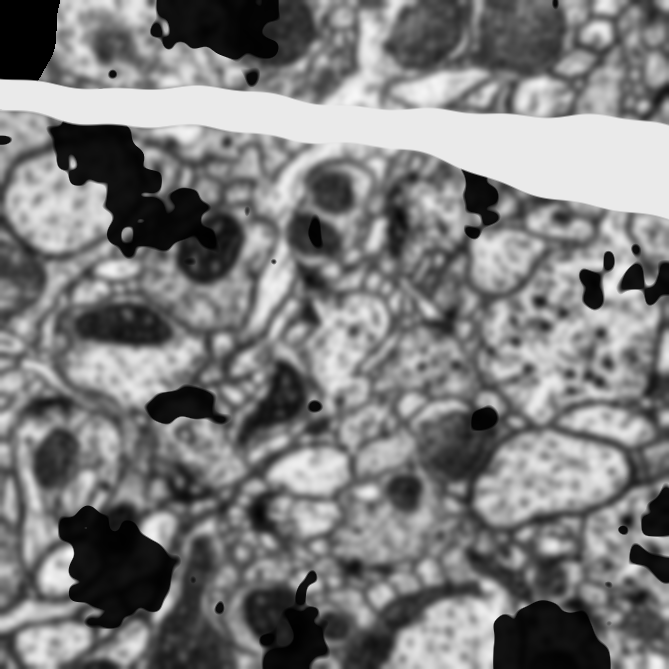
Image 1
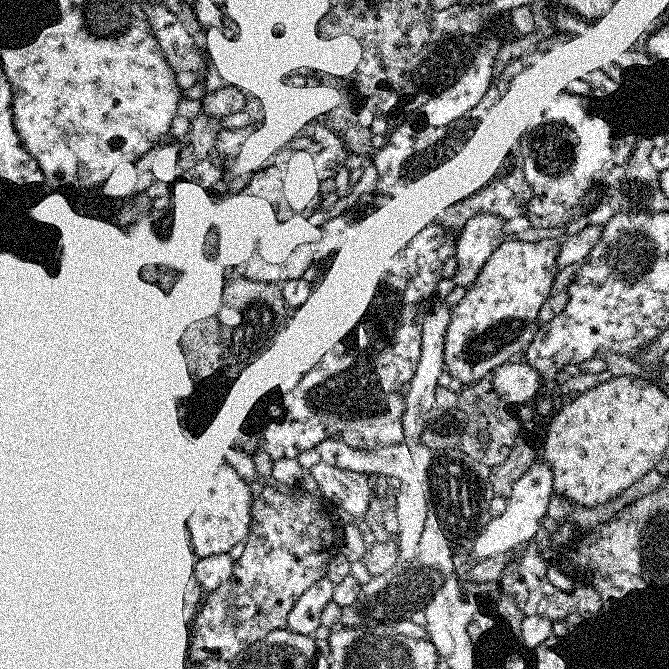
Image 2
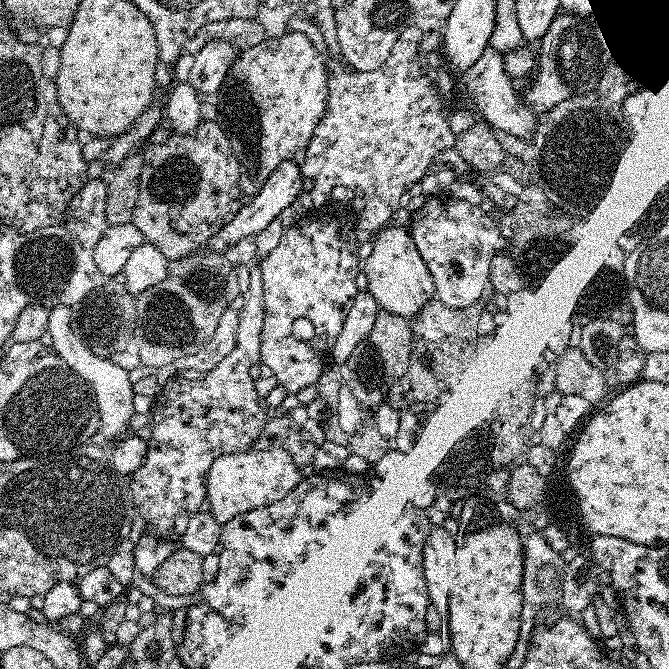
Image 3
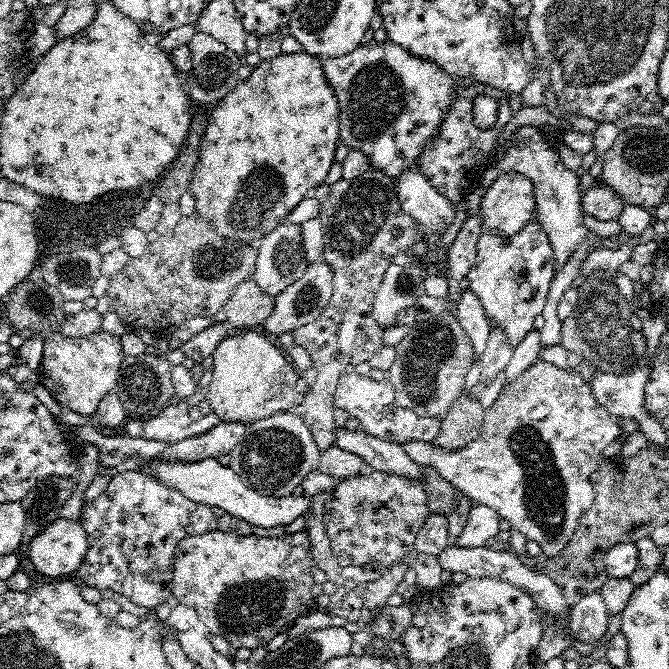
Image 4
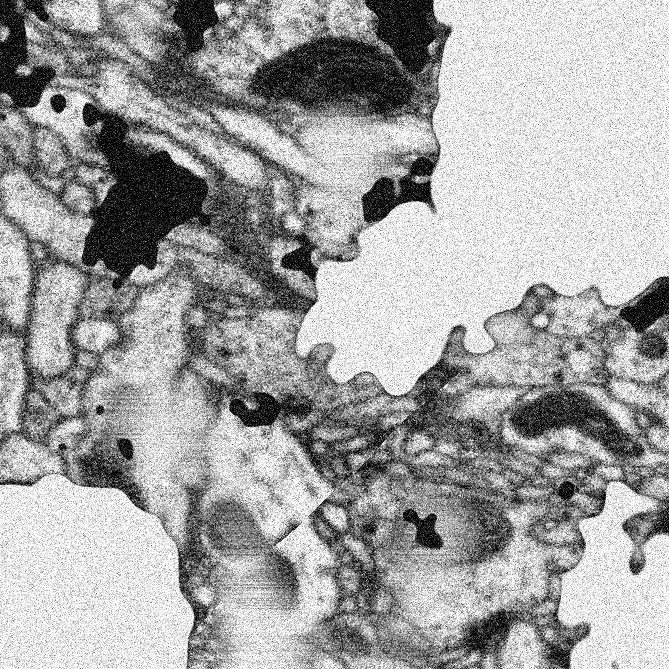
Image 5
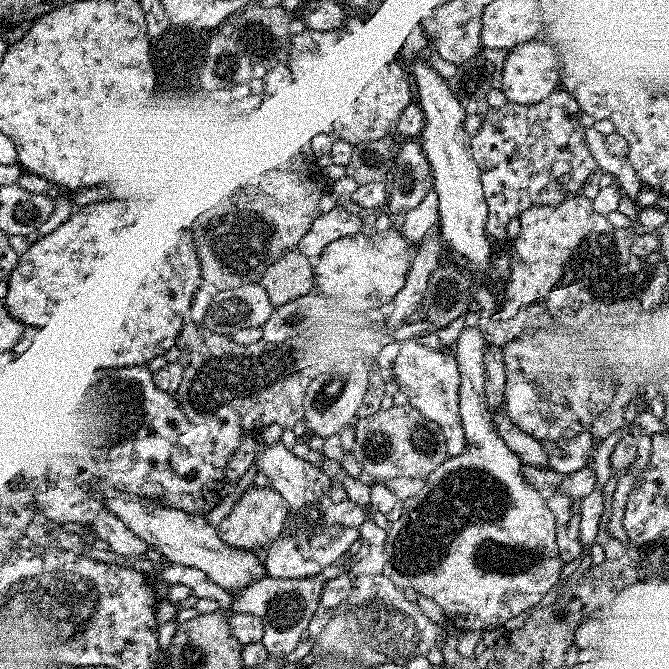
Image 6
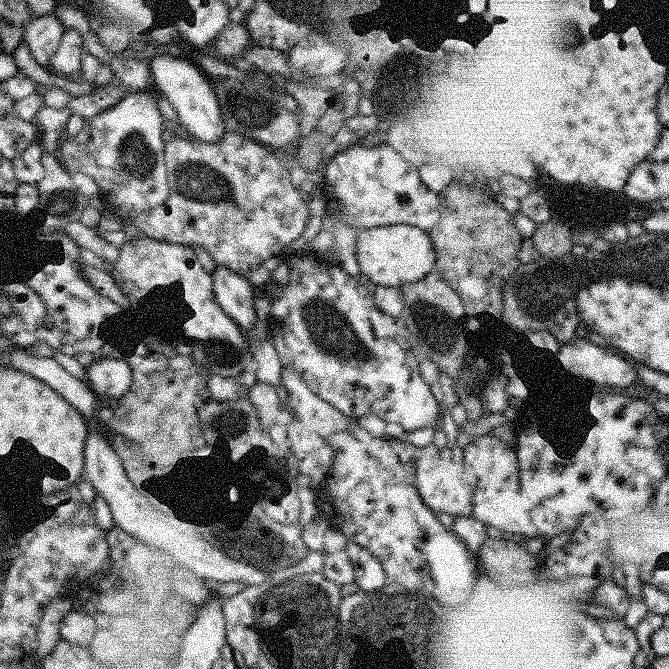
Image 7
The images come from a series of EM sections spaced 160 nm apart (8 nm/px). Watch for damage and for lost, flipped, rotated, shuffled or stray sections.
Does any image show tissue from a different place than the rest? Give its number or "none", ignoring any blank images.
5

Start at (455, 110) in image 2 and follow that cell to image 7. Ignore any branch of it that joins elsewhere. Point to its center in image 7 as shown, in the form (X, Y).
(182, 82)

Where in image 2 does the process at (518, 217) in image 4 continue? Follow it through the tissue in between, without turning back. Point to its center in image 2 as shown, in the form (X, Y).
(217, 509)

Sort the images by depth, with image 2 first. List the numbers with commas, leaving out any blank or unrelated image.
2, 7, 3, 1, 6, 4

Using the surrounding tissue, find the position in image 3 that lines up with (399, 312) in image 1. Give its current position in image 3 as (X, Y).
(290, 380)

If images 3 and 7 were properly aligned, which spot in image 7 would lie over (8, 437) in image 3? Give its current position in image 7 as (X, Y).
(301, 667)

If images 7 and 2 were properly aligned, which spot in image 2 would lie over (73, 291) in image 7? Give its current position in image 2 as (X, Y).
(624, 280)

